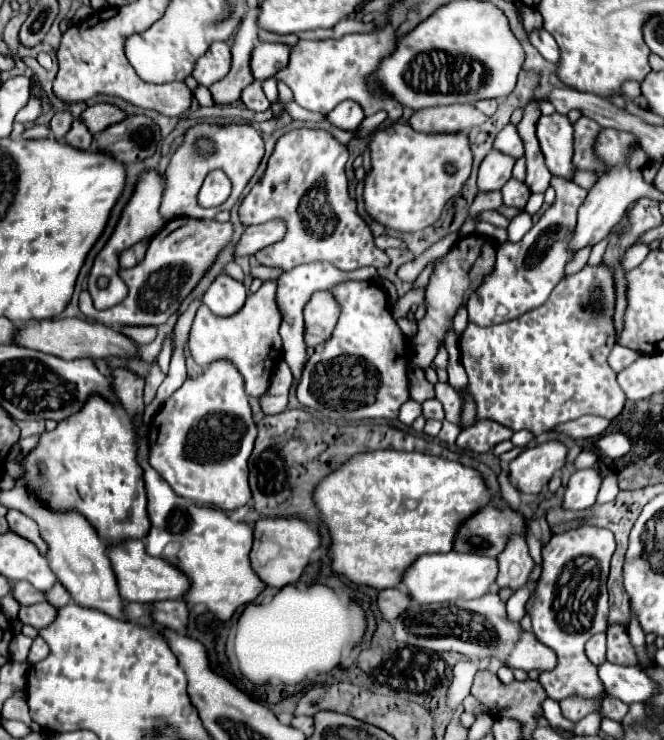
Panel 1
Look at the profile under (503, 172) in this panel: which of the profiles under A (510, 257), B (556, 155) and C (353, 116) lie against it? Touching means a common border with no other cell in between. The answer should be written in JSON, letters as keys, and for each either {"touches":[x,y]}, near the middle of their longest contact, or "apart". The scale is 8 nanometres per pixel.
{"A":"apart","B":"apart","C":"apart"}

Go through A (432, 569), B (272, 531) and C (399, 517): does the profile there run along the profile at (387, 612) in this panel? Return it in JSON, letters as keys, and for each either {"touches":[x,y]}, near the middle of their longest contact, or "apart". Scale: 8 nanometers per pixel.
{"A":{"touches":[405,592]},"B":"apart","C":{"touches":[388,587]}}

